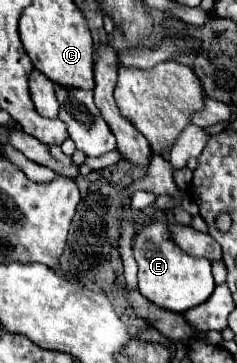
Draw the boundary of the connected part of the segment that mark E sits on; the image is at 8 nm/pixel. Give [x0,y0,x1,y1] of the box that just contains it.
[132,221,214,313]

